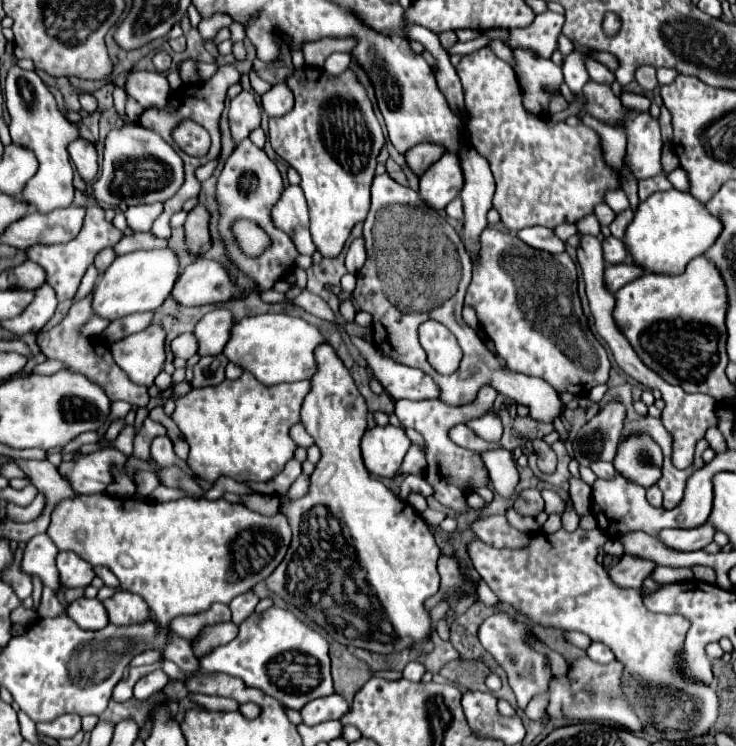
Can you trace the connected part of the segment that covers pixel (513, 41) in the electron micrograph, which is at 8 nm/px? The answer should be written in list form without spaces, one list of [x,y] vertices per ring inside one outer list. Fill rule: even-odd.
[[[545,11],[535,17],[535,21],[525,29],[513,29],[509,37],[509,47],[527,47],[533,49],[537,55],[549,59],[557,49],[557,39],[561,35],[563,15],[553,11]]]

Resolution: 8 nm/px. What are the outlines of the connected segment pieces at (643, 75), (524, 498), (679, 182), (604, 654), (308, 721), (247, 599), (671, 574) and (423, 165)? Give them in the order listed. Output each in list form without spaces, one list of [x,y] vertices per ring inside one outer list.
[[[649,65],[637,67],[637,71],[635,71],[635,81],[637,81],[645,91],[653,91],[653,89],[659,85],[656,77],[656,68],[649,67]]]
[[[525,489],[513,503],[513,509],[521,515],[537,517],[543,511],[543,497],[539,489]]]
[[[677,167],[677,169],[673,169],[669,175],[667,175],[667,179],[673,183],[673,187],[675,189],[679,189],[679,191],[689,191],[691,187],[689,187],[689,175],[687,175],[687,171],[683,169],[683,167]]]
[[[591,643],[589,649],[587,649],[587,655],[589,655],[591,661],[601,663],[601,665],[611,663],[615,659],[615,655],[611,653],[611,649],[607,645],[603,645],[603,643]]]
[[[333,693],[329,697],[309,701],[309,705],[301,709],[301,717],[305,725],[317,725],[329,719],[339,719],[343,713],[347,713],[347,709],[349,709],[347,701],[341,695]]]
[[[241,593],[241,595],[237,595],[229,603],[231,613],[233,613],[233,621],[239,625],[243,619],[247,619],[253,613],[253,609],[255,609],[257,603],[259,603],[259,599],[253,593]]]
[[[657,565],[651,573],[651,579],[657,583],[681,583],[681,581],[691,581],[693,571],[689,567],[663,567]]]
[[[421,143],[421,145],[415,145],[413,149],[409,149],[409,153],[405,153],[405,161],[407,161],[407,167],[417,177],[421,177],[441,155],[443,155],[443,149],[439,145]]]

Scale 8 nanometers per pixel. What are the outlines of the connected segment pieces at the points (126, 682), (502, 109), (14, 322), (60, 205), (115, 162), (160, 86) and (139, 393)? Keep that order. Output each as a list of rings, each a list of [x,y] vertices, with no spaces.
[[[137,667],[137,669],[129,669],[129,675],[123,677],[123,679],[115,685],[115,689],[113,689],[113,699],[115,699],[115,701],[127,701],[127,699],[131,699],[131,697],[133,697],[133,687],[135,687],[135,683],[137,683],[143,675],[151,673],[153,669],[157,669],[157,667]]]
[[[489,47],[463,55],[461,63],[457,65],[457,75],[465,91],[467,141],[471,143],[471,147],[475,147],[479,155],[483,155],[489,161],[493,169],[497,183],[493,195],[493,209],[499,211],[501,223],[511,233],[517,233],[533,225],[555,229],[563,223],[577,223],[583,217],[593,215],[595,205],[605,201],[607,191],[621,189],[619,171],[605,161],[599,135],[583,123],[577,127],[569,127],[565,121],[549,125],[547,119],[539,113],[527,111],[521,99],[521,89],[517,85],[513,67],[499,59]]]
[[[45,283],[45,285],[41,285],[41,289],[35,289],[33,301],[29,303],[29,307],[21,315],[17,315],[15,319],[3,321],[1,325],[5,329],[9,329],[11,333],[17,333],[17,335],[37,333],[53,317],[55,307],[57,307],[55,291],[49,283]]]
[[[13,65],[5,79],[5,105],[11,115],[9,131],[13,143],[27,147],[39,161],[39,169],[25,185],[21,201],[25,201],[31,211],[37,213],[51,213],[53,209],[65,209],[73,205],[73,167],[69,161],[67,145],[81,137],[79,125],[71,123],[59,111],[51,89],[41,81],[41,77],[35,71],[21,69],[19,65]]]
[[[139,123],[123,125],[121,129],[113,129],[105,139],[101,173],[95,181],[91,181],[93,193],[89,199],[101,201],[111,207],[125,205],[145,205],[167,201],[173,197],[183,185],[183,161],[175,153],[175,149],[163,141],[155,131],[141,127]]]
[[[131,71],[125,81],[125,93],[133,97],[143,109],[161,109],[169,97],[169,83],[157,71]]]
[[[91,295],[81,299],[79,303],[71,305],[67,317],[55,325],[53,329],[49,331],[41,331],[37,335],[37,343],[41,347],[41,353],[47,357],[47,359],[57,359],[61,363],[65,363],[69,367],[69,371],[77,371],[85,377],[89,377],[93,383],[101,385],[103,391],[107,393],[107,397],[111,399],[111,403],[115,401],[127,401],[135,407],[145,407],[149,403],[149,395],[147,395],[147,387],[141,387],[141,385],[133,385],[129,381],[129,377],[117,367],[117,363],[113,361],[111,357],[111,351],[109,351],[109,345],[103,343],[101,339],[87,339],[83,335],[79,335],[79,327],[93,315],[93,309],[91,309]]]

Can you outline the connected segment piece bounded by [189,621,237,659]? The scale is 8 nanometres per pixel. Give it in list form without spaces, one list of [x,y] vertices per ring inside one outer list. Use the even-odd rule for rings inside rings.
[[[233,621],[225,623],[215,623],[215,625],[205,625],[197,637],[189,641],[193,655],[197,659],[205,657],[205,653],[211,653],[215,647],[229,643],[231,639],[237,637],[237,625]]]

